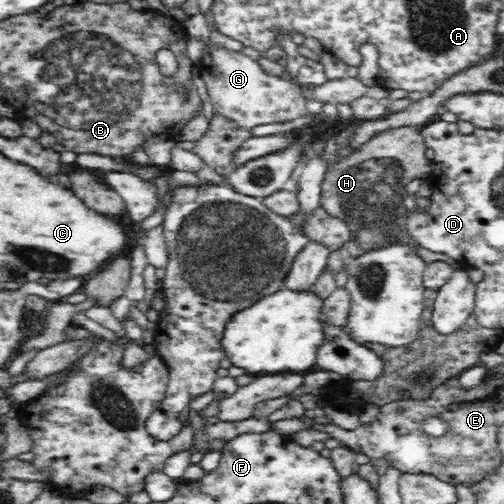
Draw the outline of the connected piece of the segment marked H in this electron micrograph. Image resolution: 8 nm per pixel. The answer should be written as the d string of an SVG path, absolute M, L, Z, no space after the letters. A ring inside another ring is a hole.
M413 126L383 130L355 149L326 171L321 184L321 207L349 226L354 242L364 252L399 244L413 248L415 256L427 265L438 261L455 265L450 257L420 246L407 229L406 185L415 178L427 177L432 165L426 159L427 146L422 133Z

